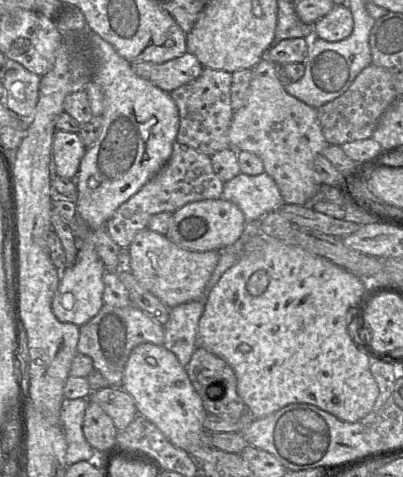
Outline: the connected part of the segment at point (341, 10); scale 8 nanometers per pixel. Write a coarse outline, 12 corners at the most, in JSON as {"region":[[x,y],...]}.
{"region":[[346,5],[314,23],[316,37],[337,42],[350,36],[354,20]]}

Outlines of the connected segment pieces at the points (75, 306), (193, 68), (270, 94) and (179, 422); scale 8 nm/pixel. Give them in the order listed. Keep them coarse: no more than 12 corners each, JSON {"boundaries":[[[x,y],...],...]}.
{"boundaries":[[[93,232],[61,270],[55,317],[83,326],[102,309],[106,267]],[[189,52],[162,64],[131,63],[161,90],[197,79],[204,66]],[[263,58],[231,147],[263,162],[287,204],[322,183],[329,145],[317,109],[291,96]],[[164,345],[128,357],[121,388],[185,451],[206,447],[207,412]]]}

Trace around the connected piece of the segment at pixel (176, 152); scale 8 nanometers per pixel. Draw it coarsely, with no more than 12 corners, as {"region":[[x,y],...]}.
{"region":[[176,141],[106,223],[128,249],[154,215],[220,199],[210,156]]}

